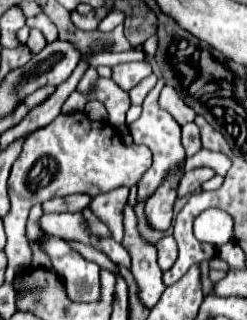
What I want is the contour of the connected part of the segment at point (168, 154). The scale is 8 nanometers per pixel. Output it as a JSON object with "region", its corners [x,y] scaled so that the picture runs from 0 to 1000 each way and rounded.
{"region":[[[644,247],[607,284],[607,294],[599,294],[599,306],[583,313],[583,325],[575,325],[575,338],[583,338],[575,344],[575,363],[551,381],[526,388],[526,419],[534,419],[543,444],[599,456],[615,469],[615,488],[623,488],[615,519],[583,538],[583,550],[559,569],[559,625],[583,625],[583,619],[615,613],[623,606],[623,588],[640,588],[640,575],[672,556],[672,538],[704,531],[704,519],[721,519],[729,506],[753,500],[745,463],[729,450],[729,394],[721,394],[721,381],[672,344],[656,344],[640,331],[640,294],[648,297],[664,269],[664,250]]]}

